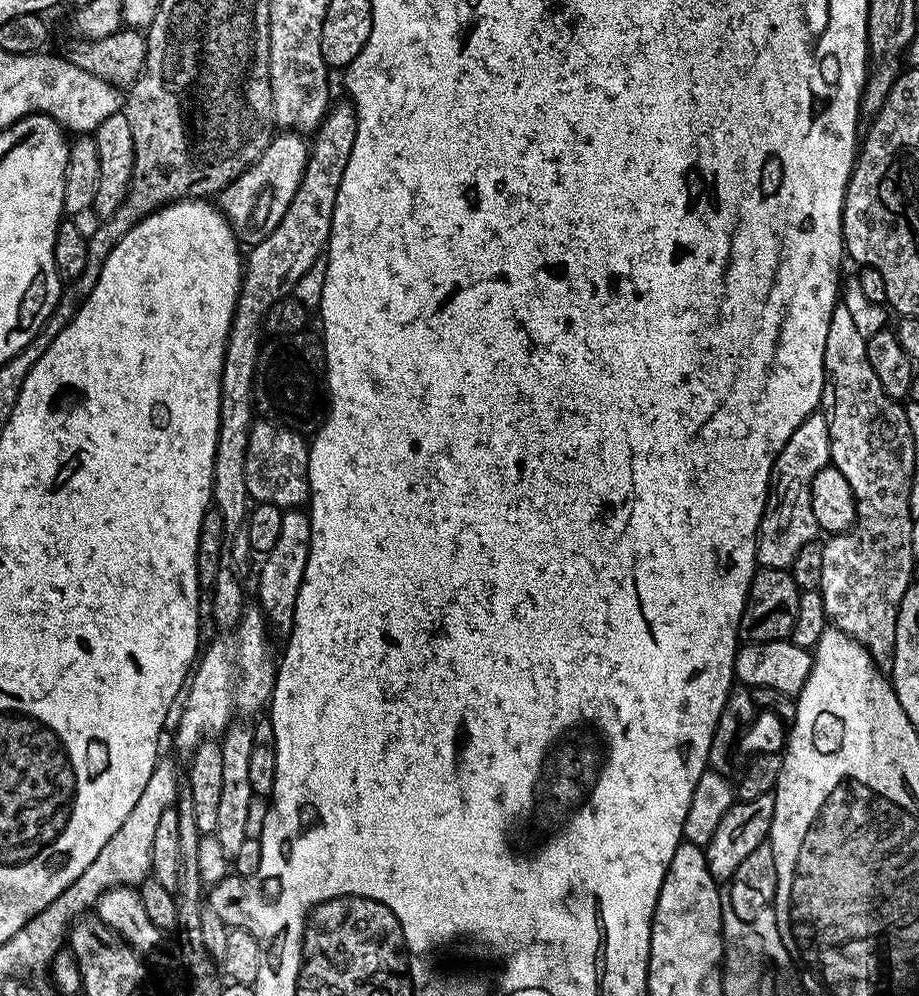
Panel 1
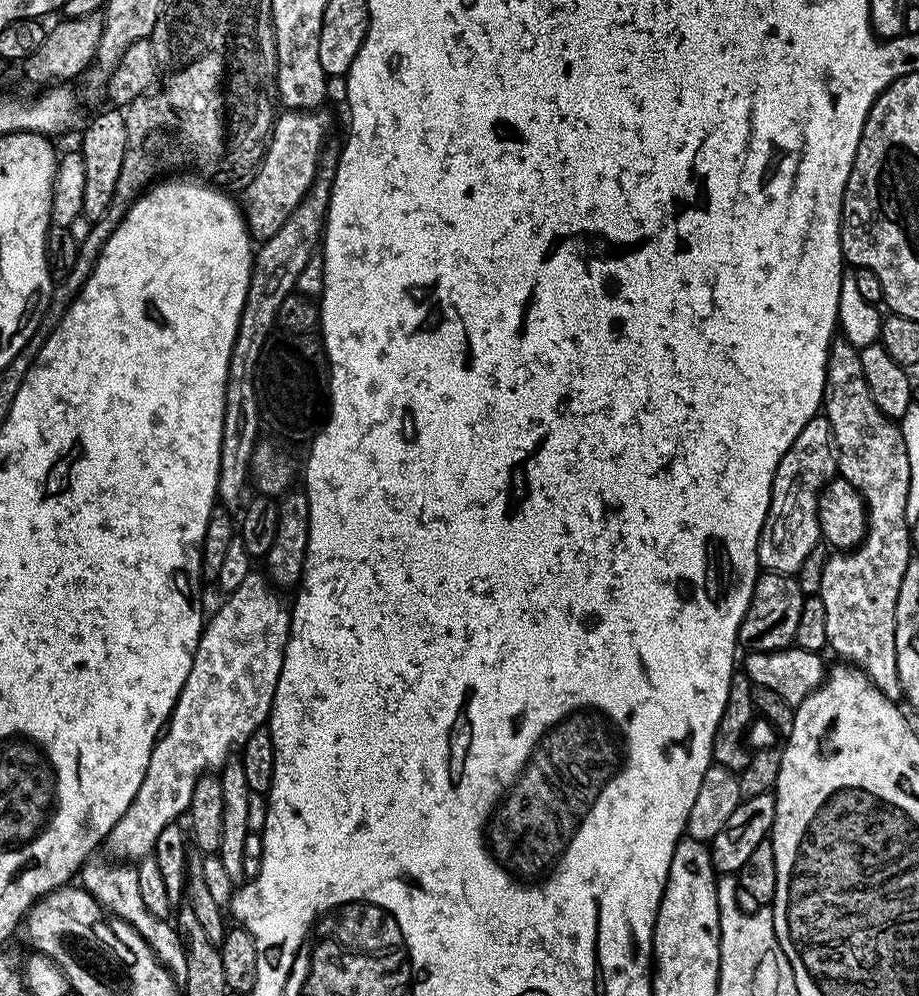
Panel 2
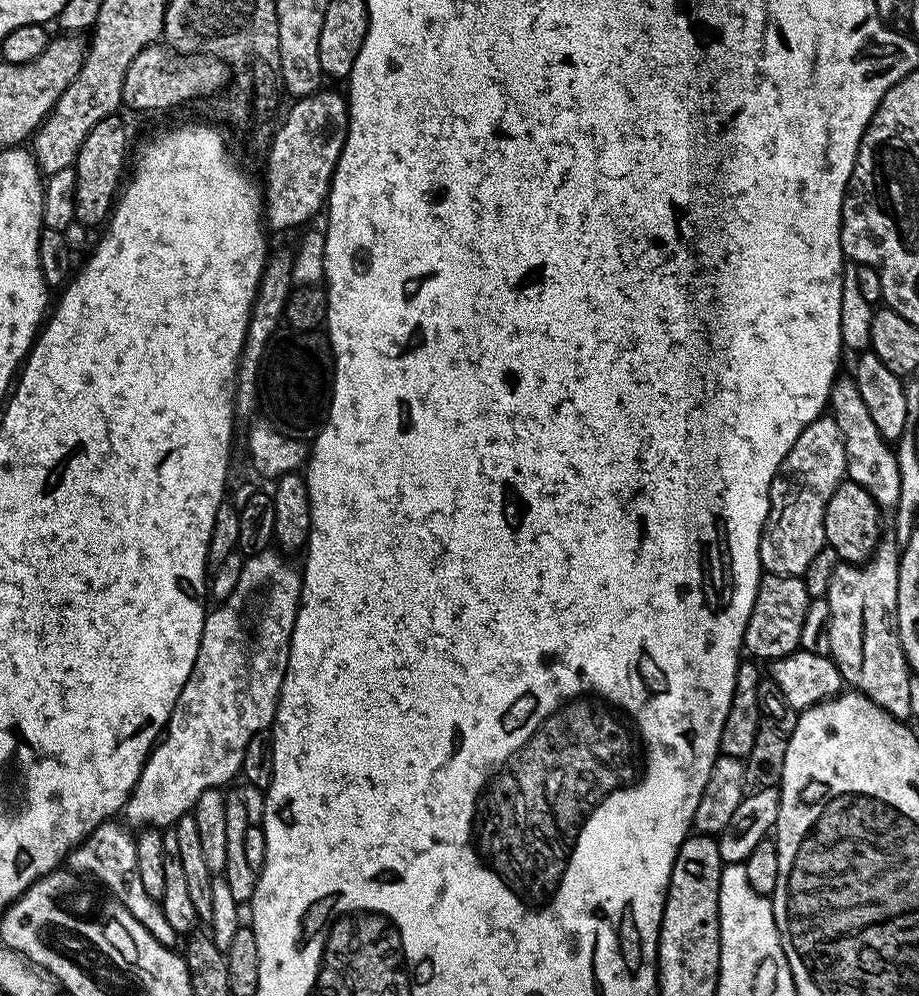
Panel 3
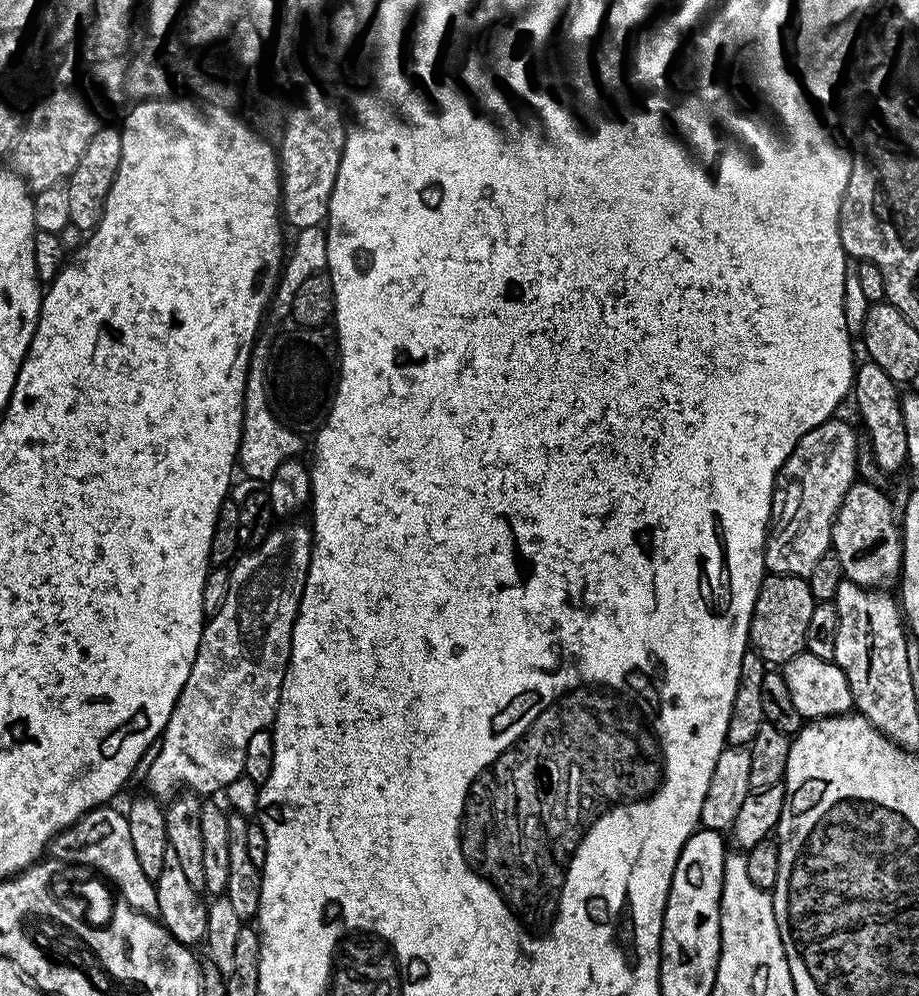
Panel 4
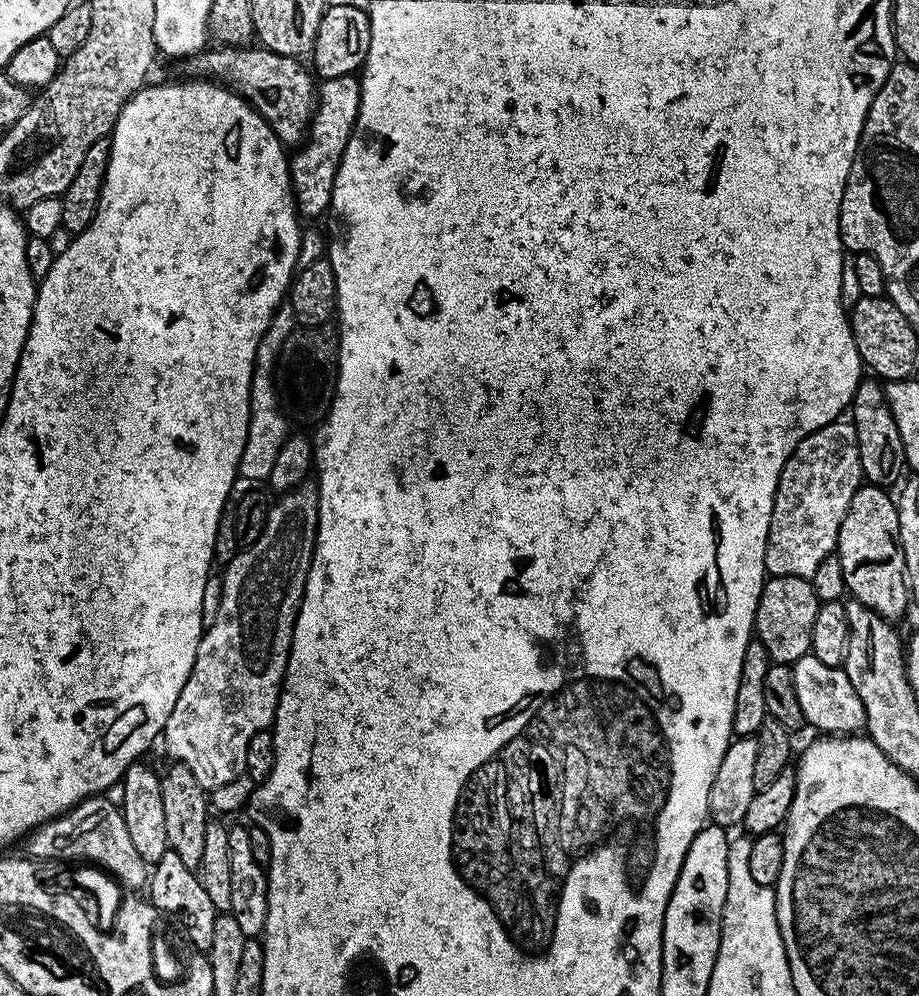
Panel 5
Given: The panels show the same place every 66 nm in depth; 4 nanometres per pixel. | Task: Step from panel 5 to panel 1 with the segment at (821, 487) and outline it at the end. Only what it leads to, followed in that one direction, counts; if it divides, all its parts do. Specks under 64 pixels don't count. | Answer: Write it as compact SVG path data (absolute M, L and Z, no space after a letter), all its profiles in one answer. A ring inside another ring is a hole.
M823 411L808 415L790 434L786 446L776 456L772 467L772 479L768 485L768 501L764 503L764 516L756 537L756 563L760 568L791 569L802 546L815 541L818 529L814 522L814 510L810 506L814 474L829 467L830 434Z

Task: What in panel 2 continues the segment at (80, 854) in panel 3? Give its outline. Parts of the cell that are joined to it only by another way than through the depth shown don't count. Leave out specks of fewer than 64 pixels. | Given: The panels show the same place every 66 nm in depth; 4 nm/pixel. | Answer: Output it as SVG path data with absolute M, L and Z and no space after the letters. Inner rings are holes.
M112 862L116 864L92 863L85 863L84 867L80 869L78 873L79 883L92 893L92 897L101 909L107 910L115 919L125 920L130 927L138 930L138 934L142 934L144 941L152 947L153 952L159 955L164 967L173 976L183 978L186 974L186 958L184 957L184 947L180 941L180 936L176 932L176 925L150 914L149 907L145 905L141 897L137 869L128 862Z

